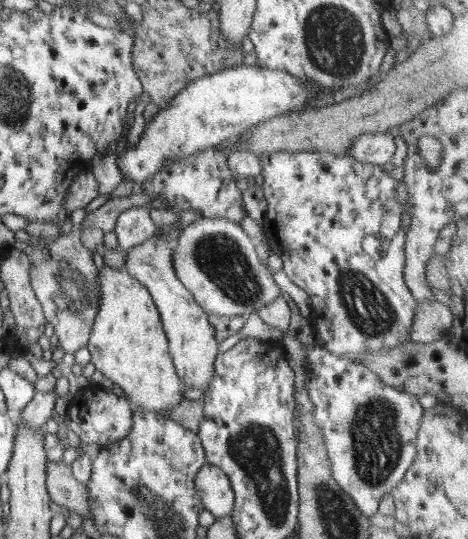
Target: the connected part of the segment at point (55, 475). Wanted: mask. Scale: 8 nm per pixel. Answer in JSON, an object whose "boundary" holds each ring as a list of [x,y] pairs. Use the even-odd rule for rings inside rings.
{"boundary":[[[48,460],[46,487],[53,502],[68,508],[71,513],[80,514],[82,518],[87,516],[94,520],[88,505],[87,487],[74,477],[71,465],[62,460],[57,463]]]}

